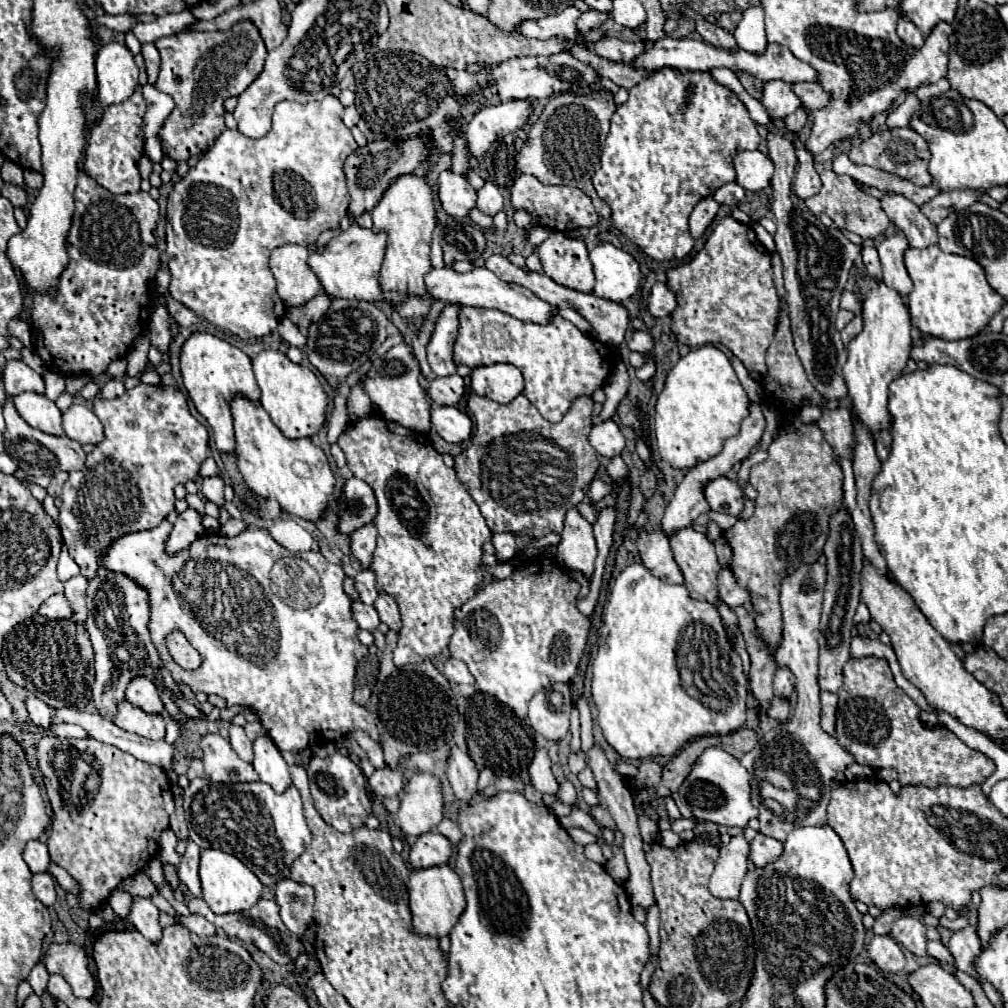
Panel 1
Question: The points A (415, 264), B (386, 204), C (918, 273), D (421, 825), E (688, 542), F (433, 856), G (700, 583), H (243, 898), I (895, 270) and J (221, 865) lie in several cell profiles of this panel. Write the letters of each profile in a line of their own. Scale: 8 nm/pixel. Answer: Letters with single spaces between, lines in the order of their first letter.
A B
C
D
E G
F
H J
I

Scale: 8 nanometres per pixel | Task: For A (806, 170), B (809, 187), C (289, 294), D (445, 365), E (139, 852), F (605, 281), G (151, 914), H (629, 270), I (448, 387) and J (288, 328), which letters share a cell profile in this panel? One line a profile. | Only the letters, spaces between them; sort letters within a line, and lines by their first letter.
A B
C
D
E
F H
G
I
J

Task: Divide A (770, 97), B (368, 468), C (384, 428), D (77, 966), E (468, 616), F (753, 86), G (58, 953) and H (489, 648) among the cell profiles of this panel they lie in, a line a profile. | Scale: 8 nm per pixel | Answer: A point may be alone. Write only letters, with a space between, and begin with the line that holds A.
A
B C
D G
E H
F

